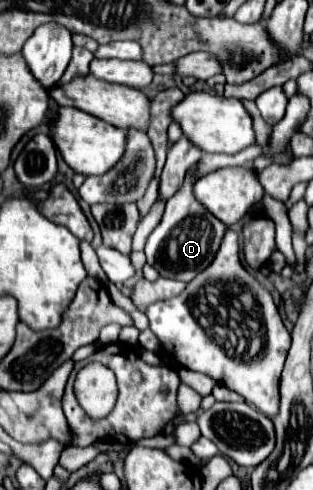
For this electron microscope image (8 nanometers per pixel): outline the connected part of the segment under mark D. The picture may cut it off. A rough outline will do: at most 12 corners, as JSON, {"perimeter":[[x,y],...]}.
{"perimeter":[[197,165],[145,245],[161,277],[189,283],[227,225],[193,195]]}

